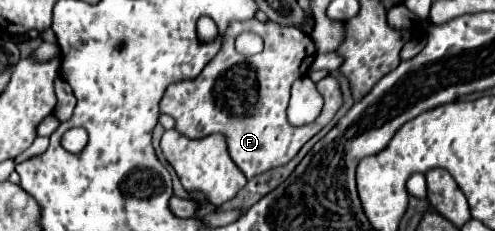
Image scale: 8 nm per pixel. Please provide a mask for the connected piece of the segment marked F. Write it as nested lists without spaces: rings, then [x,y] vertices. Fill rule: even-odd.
[[[259,19],[231,21],[221,49],[223,51],[215,55],[215,59],[201,71],[197,79],[175,83],[165,91],[161,99],[161,113],[171,115],[177,121],[175,129],[185,137],[201,139],[213,133],[221,133],[225,137],[231,159],[247,179],[291,161],[299,149],[313,135],[317,135],[343,105],[339,81],[335,77],[323,79],[319,81],[319,91],[325,99],[325,105],[319,119],[303,127],[289,125],[285,109],[289,103],[291,85],[309,71],[315,59],[315,47],[307,45],[307,51],[299,51],[299,29],[279,27],[271,21],[261,23]],[[243,31],[255,31],[265,39],[265,49],[249,59],[235,51],[235,37]],[[247,65],[251,71],[255,71],[259,89],[247,89]]]

